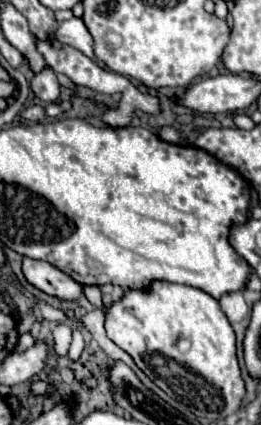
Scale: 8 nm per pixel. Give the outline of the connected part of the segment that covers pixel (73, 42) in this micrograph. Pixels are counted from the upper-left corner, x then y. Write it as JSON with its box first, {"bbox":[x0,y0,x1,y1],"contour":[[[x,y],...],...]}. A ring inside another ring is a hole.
{"bbox":[56,17,94,57],"contour":[[[72,17],[70,21],[64,21],[58,25],[58,31],[56,31],[56,39],[64,45],[70,45],[78,51],[82,51],[86,57],[94,57],[94,51],[92,51],[92,37],[88,33],[88,29],[84,27],[82,19],[76,19]]]}

